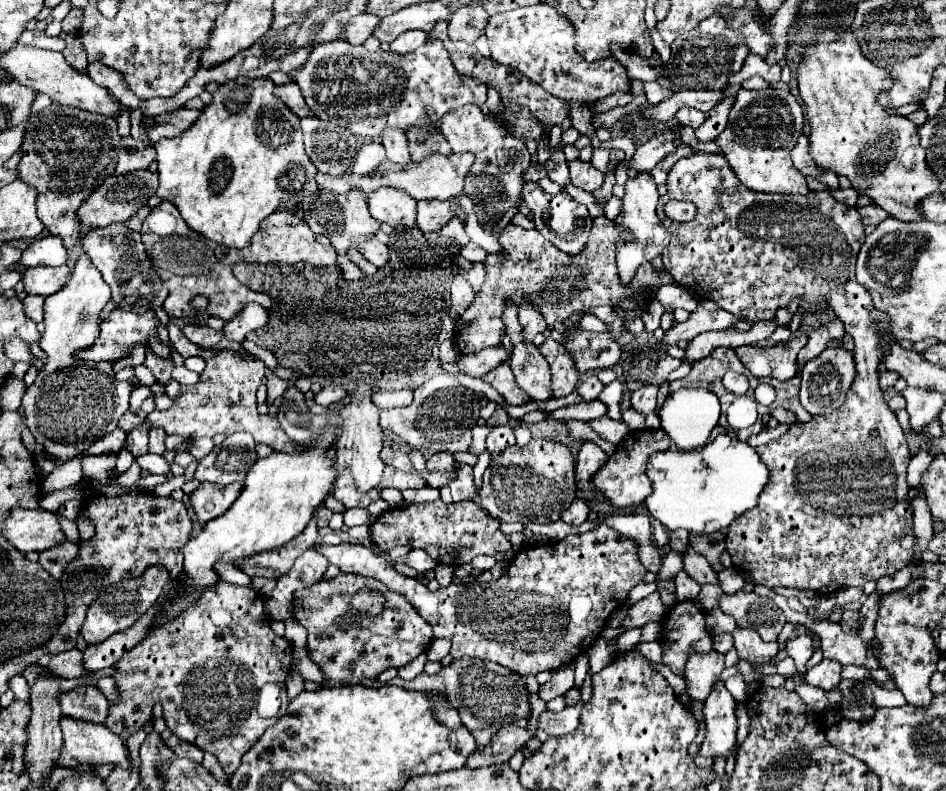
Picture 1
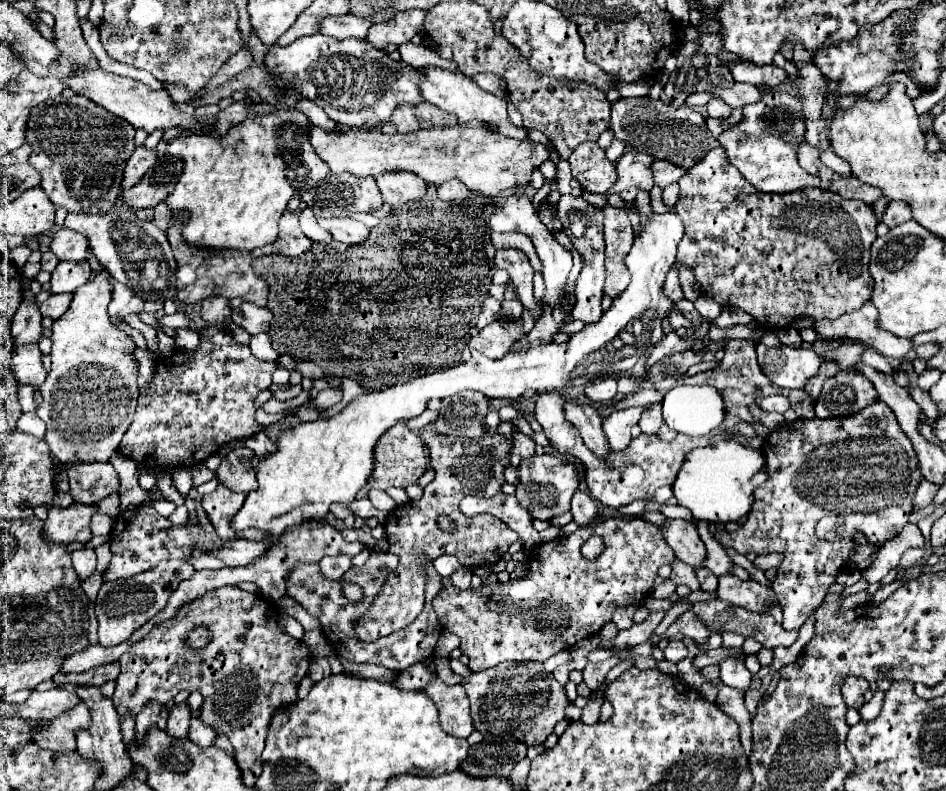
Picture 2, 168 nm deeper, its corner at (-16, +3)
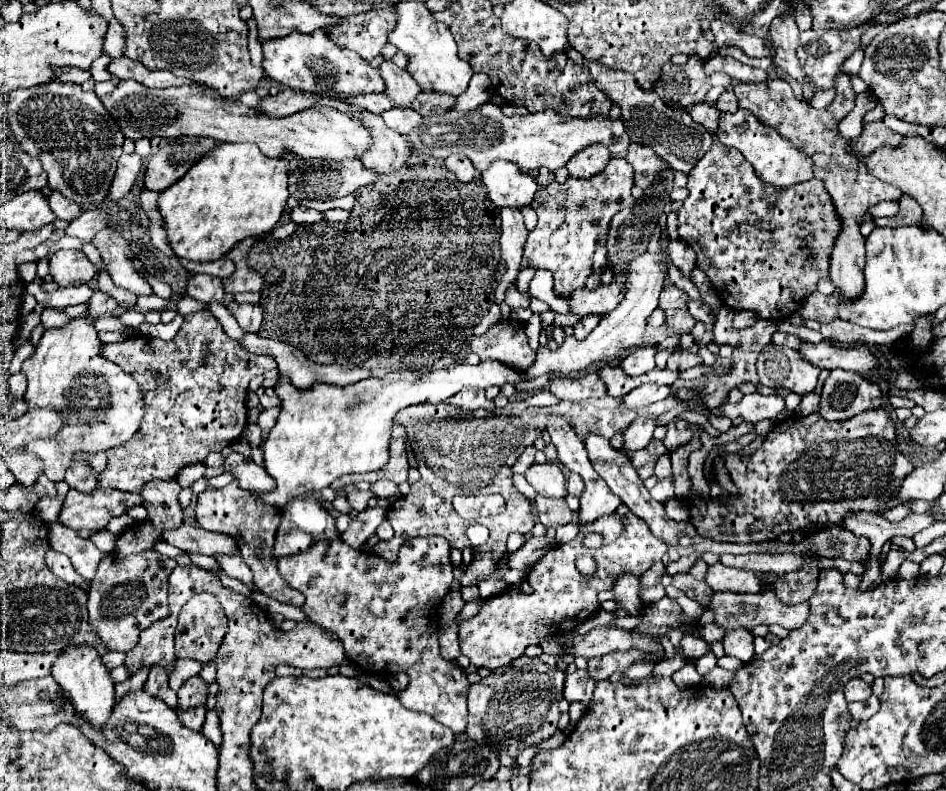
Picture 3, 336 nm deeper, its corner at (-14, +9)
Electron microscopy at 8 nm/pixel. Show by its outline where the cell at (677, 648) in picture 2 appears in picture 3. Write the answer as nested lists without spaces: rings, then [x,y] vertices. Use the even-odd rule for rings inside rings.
[[[688,634],[688,636],[682,638],[682,650],[684,650],[684,654],[686,654],[688,658],[696,660],[696,658],[704,656],[706,652],[710,652],[710,644],[708,644],[704,638],[698,638],[698,636]]]

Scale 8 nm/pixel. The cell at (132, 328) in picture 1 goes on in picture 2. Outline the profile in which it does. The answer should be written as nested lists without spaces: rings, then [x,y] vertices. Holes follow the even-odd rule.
[[[112,280],[112,286],[114,286],[114,294],[112,294],[112,302],[108,306],[108,312],[118,316],[120,312],[142,312],[144,310],[144,302],[130,292],[130,288],[124,288],[124,284]]]

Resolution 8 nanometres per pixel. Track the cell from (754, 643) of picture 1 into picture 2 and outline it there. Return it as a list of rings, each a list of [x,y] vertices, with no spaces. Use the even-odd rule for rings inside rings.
[[[720,598],[696,602],[694,614],[700,620],[708,620],[708,624],[716,624],[716,628],[732,630],[742,636],[752,636],[764,648],[792,646],[798,638],[798,632],[786,632],[774,622],[770,614],[754,614]]]

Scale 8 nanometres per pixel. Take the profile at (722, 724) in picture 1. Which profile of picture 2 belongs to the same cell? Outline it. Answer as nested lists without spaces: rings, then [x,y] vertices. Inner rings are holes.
[[[724,660],[720,662],[720,678],[724,684],[736,688],[736,690],[750,690],[752,676],[748,676],[748,670],[744,668],[744,662],[734,662],[734,660]]]

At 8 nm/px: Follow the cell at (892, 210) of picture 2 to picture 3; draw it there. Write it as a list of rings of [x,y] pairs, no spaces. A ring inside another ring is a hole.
[[[902,196],[900,200],[900,210],[896,216],[892,218],[874,218],[876,226],[906,226],[906,224],[922,224],[922,208],[918,206],[918,202],[910,196]]]

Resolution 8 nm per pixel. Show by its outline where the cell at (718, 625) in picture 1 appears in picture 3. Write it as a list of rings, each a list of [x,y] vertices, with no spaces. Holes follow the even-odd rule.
[[[714,652],[704,654],[700,660],[696,660],[696,670],[698,670],[700,678],[704,678],[714,666],[716,666],[716,656],[714,656]]]

